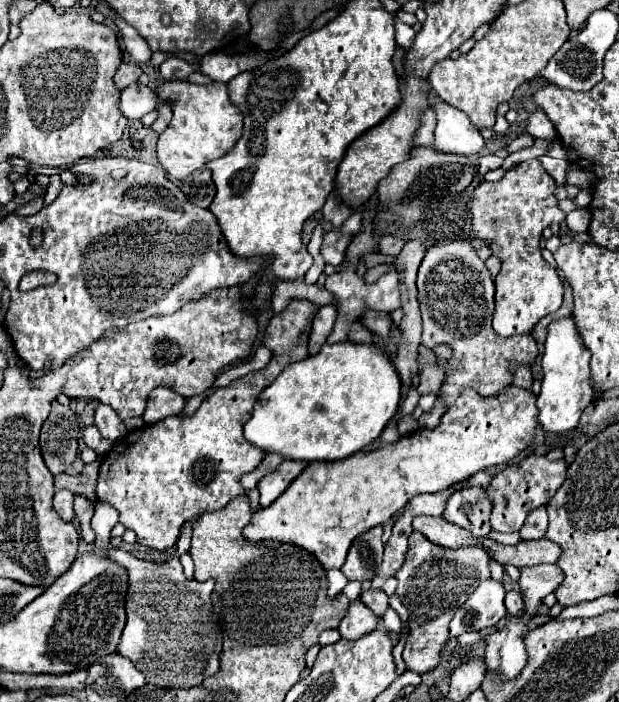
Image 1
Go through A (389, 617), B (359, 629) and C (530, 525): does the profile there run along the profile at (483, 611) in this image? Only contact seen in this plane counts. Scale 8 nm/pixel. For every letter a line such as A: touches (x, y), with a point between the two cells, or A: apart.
A: apart
B: apart
C: apart

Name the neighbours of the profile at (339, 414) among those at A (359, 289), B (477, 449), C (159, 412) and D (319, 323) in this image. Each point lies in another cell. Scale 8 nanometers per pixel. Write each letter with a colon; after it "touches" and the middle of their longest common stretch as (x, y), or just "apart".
A: touches (336, 342)
B: touches (335, 459)
C: apart
D: touches (318, 352)

